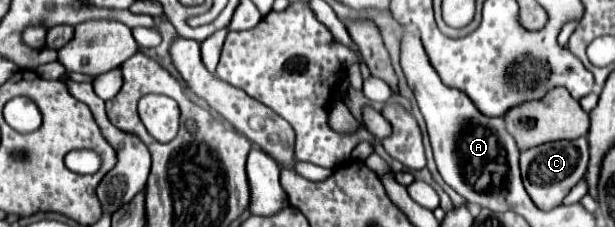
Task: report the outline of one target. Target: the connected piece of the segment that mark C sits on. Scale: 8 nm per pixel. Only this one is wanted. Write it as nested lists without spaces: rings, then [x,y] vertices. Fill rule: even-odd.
[[[579,137],[575,141],[553,141],[553,143],[543,143],[531,149],[521,151],[521,177],[523,185],[543,211],[549,211],[565,199],[565,195],[577,185],[577,181],[587,173],[589,165],[589,141],[587,137]]]

